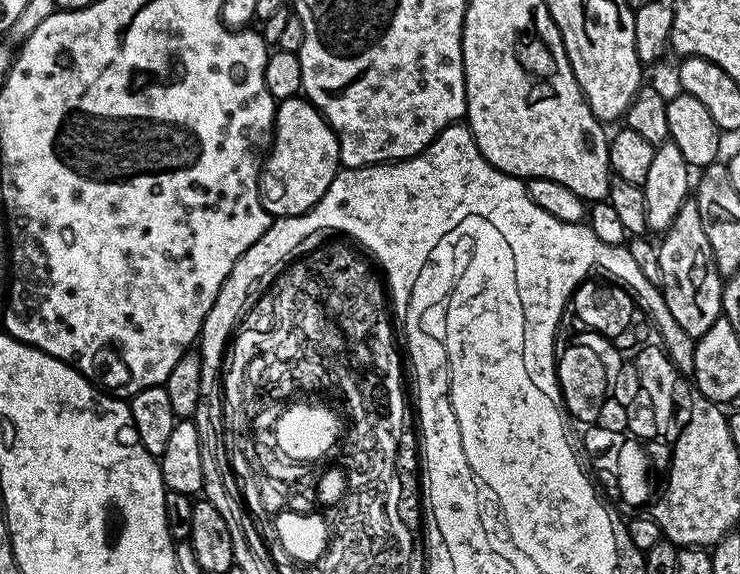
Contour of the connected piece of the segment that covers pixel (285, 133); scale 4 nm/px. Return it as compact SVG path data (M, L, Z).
M291 96L288 100L279 101L272 123L270 151L266 156L266 172L272 175L272 180L264 178L260 181L264 208L269 217L309 212L322 194L326 194L330 182L341 168L336 131L328 125L324 115L307 98Z

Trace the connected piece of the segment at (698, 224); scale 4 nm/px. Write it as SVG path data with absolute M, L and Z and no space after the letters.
M695 199L685 200L661 240L664 241L658 244L658 267L662 270L659 287L666 298L666 306L670 306L674 322L678 322L688 336L695 338L706 334L706 330L721 319L724 280L718 266L712 261L710 242L706 239L706 230L702 230L702 214L698 214Z

